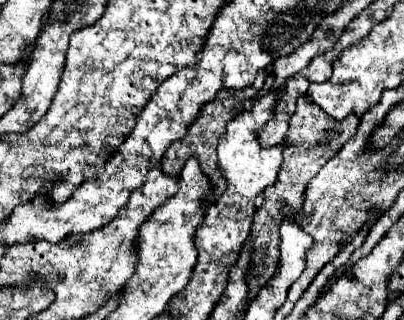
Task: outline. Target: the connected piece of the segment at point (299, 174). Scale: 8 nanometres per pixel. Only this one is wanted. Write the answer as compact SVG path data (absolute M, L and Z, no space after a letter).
M298 98L298 106L296 112L292 114L290 120L290 130L286 134L284 140L284 162L280 166L278 178L276 182L264 190L264 204L256 210L254 214L254 224L252 224L252 252L250 252L250 266L248 266L248 296L246 300L252 302L260 288L264 288L264 282L270 280L270 274L276 272L276 262L278 262L278 246L280 246L280 224L284 222L284 218L294 218L294 214L298 212L298 208L302 206L302 196L306 190L306 184L318 174L318 170L322 168L322 164L326 164L326 160L330 160L344 144L346 140L350 140L357 132L360 119L351 114L342 122L332 120L330 116L326 116L316 104L306 102L306 98Z

